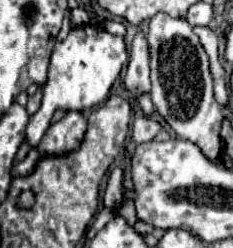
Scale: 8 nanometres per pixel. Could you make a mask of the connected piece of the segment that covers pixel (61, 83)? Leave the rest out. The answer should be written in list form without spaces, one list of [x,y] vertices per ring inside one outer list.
[[[82,26],[82,28],[72,28],[66,40],[56,42],[50,58],[50,70],[48,70],[48,82],[44,86],[44,96],[42,96],[42,106],[38,108],[36,114],[30,116],[28,128],[26,128],[26,142],[36,148],[44,136],[44,132],[50,126],[52,114],[62,108],[62,110],[90,110],[98,104],[102,104],[108,98],[108,92],[118,78],[122,66],[128,60],[126,44],[122,36],[108,34],[106,30],[98,30],[94,26]]]

